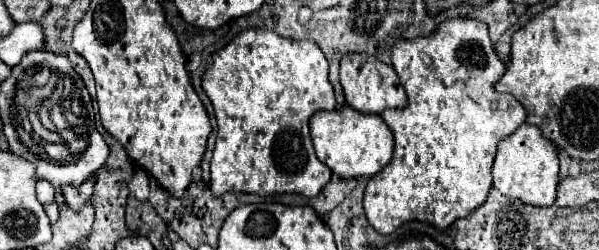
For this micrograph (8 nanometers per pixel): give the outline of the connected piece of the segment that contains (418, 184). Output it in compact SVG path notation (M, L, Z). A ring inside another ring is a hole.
M458 16L442 22L430 36L398 40L392 48L392 66L406 90L408 104L404 108L388 108L380 114L390 126L396 146L390 164L372 176L366 186L364 212L380 234L392 234L408 220L424 220L446 230L454 220L468 216L486 200L492 188L496 146L526 120L526 112L514 96L496 92L494 86L504 76L506 66L500 62L488 38L488 28L480 20Z

